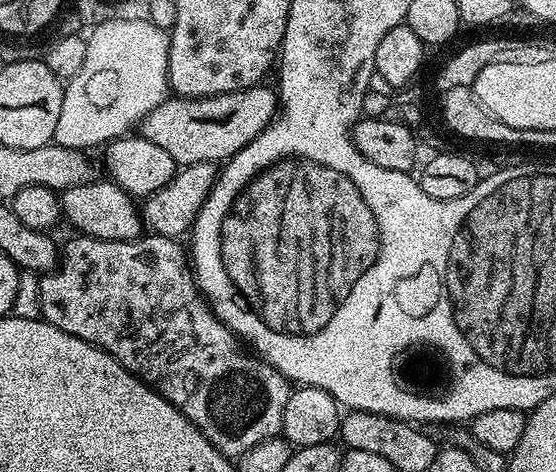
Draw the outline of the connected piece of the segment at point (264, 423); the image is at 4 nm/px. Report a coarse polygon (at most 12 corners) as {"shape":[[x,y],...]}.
{"shape":[[160,234],[71,236],[42,321],[117,360],[222,454],[292,383]]}

